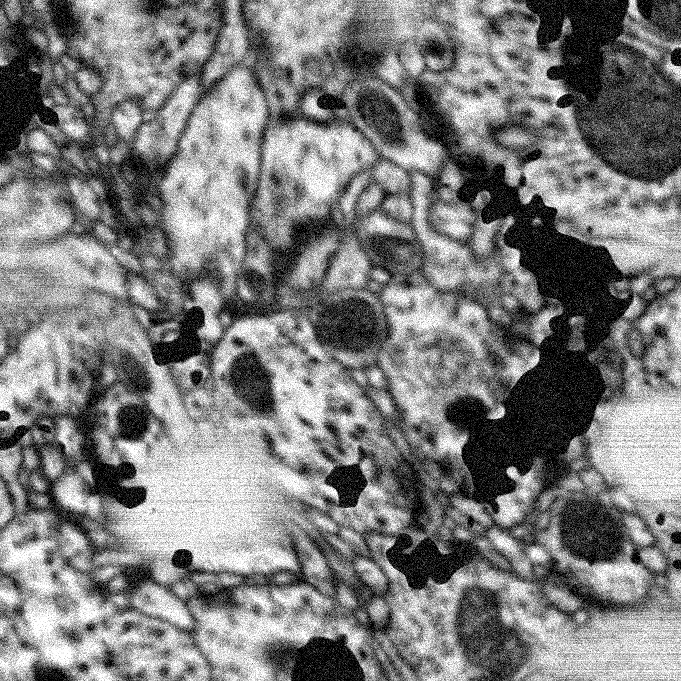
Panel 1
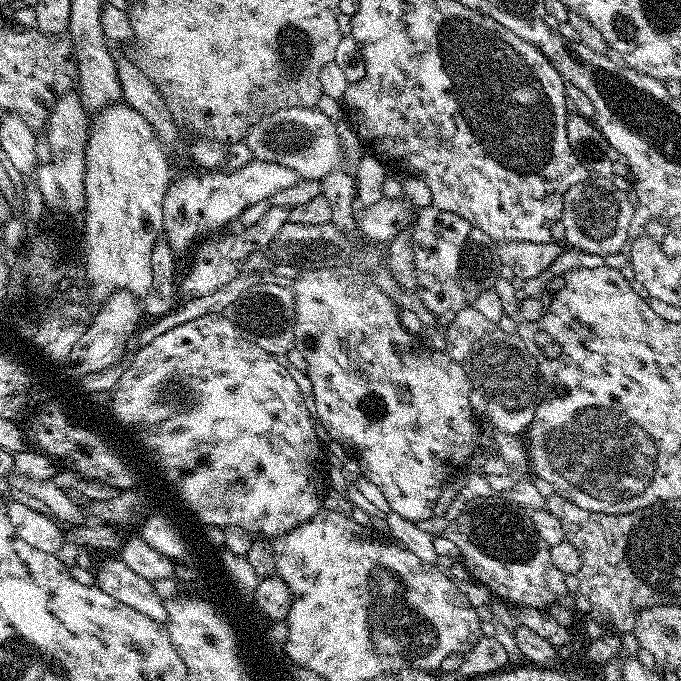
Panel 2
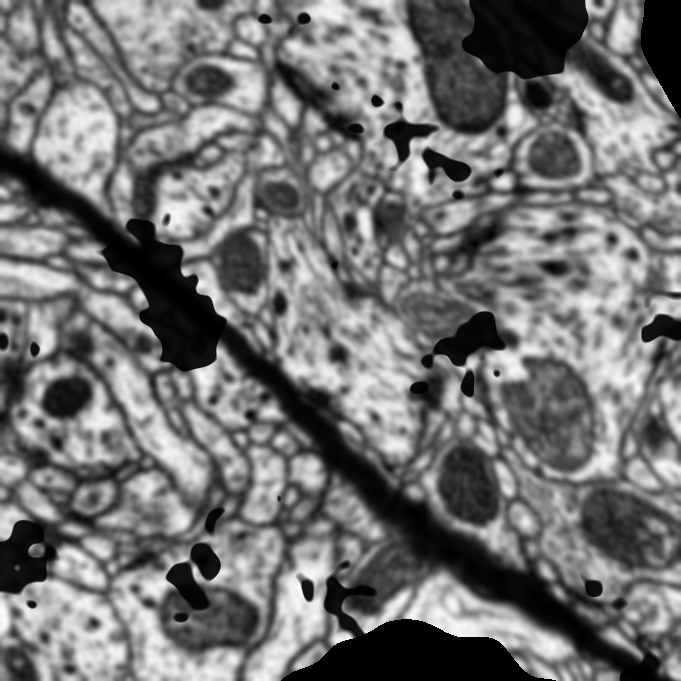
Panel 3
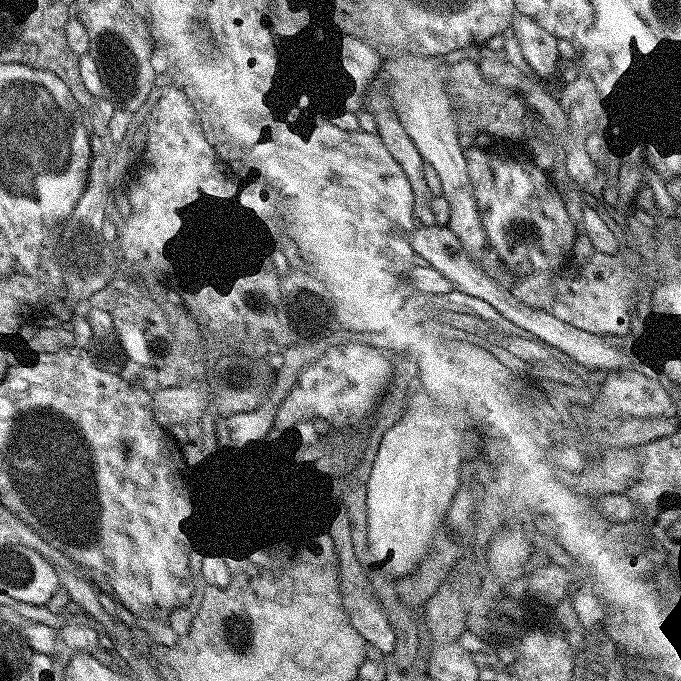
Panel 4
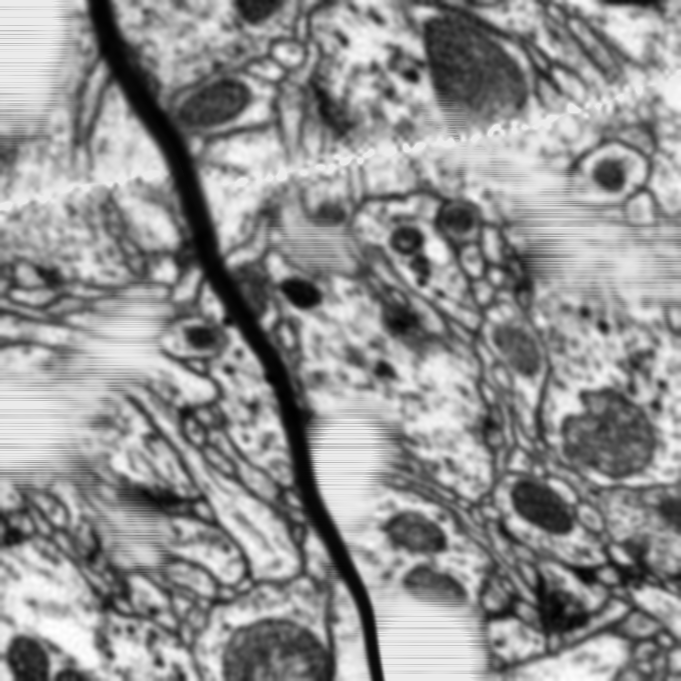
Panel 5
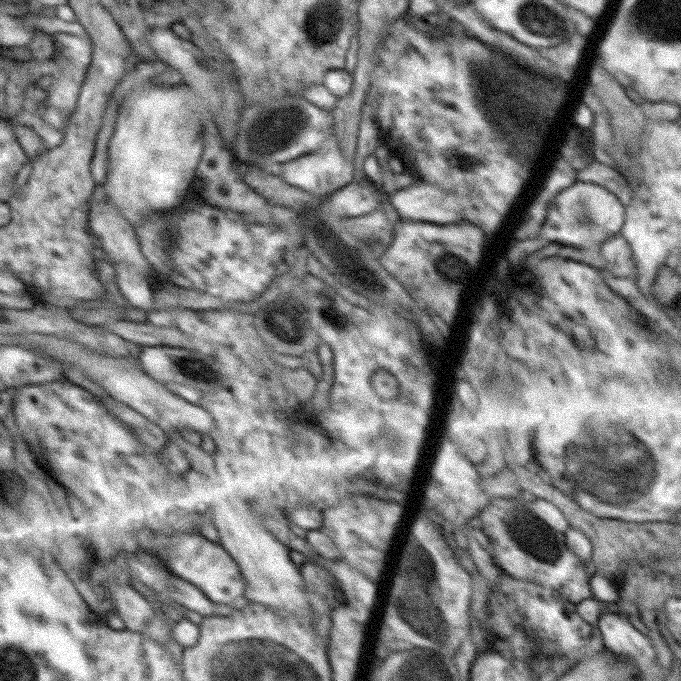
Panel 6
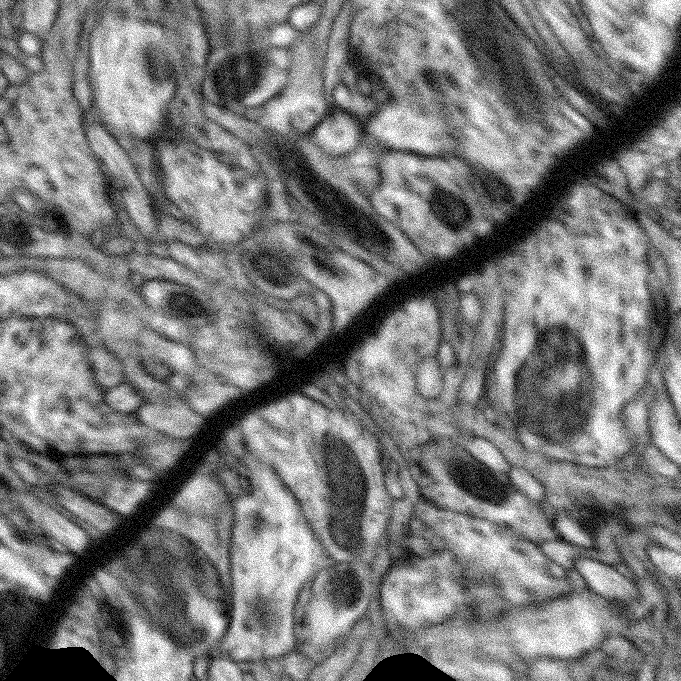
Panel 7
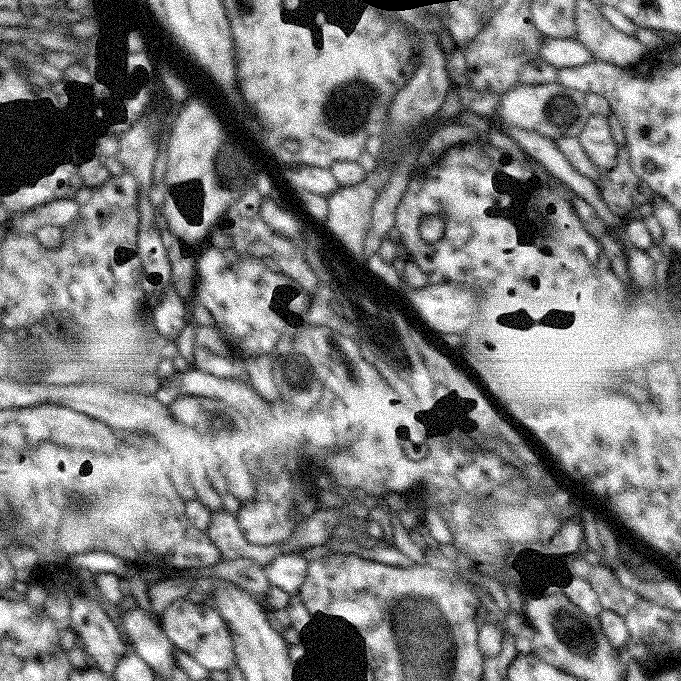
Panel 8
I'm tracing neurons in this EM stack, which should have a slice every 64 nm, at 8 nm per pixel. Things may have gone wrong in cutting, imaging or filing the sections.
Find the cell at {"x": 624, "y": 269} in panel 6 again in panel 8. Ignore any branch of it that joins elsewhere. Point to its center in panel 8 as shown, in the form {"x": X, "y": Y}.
{"x": 661, "y": 379}

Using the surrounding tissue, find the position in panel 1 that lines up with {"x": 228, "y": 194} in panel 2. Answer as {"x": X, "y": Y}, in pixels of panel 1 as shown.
{"x": 325, "y": 159}

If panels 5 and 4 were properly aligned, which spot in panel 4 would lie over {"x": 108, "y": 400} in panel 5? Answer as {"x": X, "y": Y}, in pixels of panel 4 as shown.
{"x": 510, "y": 250}

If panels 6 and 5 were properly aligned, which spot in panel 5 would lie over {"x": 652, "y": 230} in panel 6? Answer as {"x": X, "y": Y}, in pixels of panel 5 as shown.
{"x": 676, "y": 180}

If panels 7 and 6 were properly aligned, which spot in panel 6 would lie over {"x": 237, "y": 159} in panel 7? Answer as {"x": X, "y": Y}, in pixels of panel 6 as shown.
{"x": 257, "y": 218}

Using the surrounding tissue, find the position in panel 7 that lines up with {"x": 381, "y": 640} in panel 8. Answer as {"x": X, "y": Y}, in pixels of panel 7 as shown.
{"x": 307, "y": 473}

